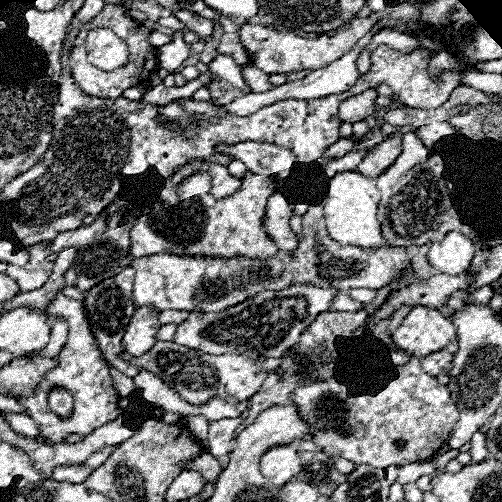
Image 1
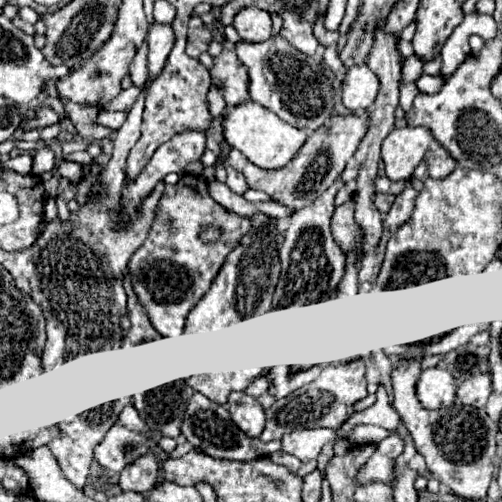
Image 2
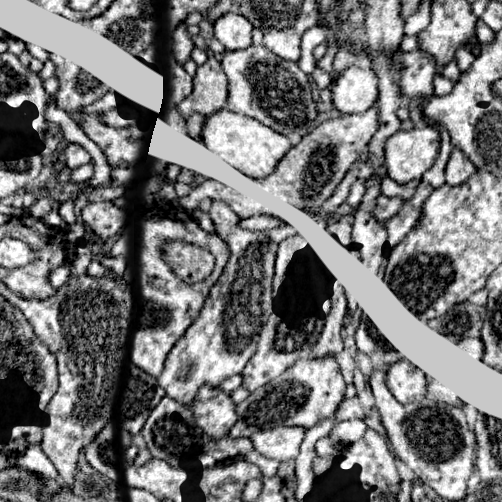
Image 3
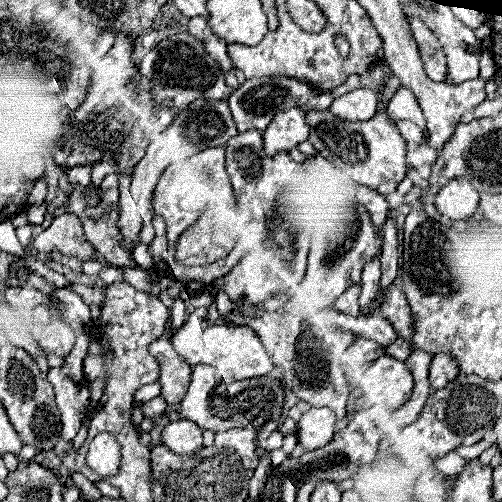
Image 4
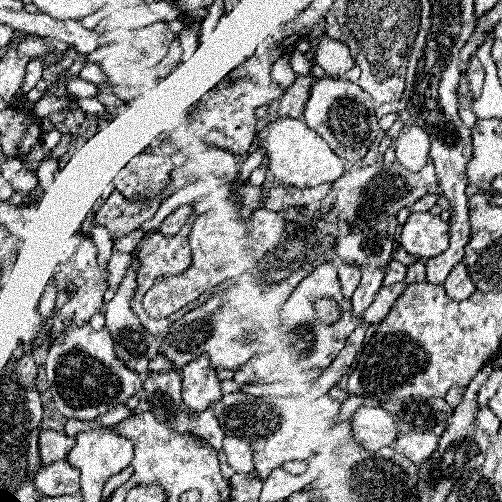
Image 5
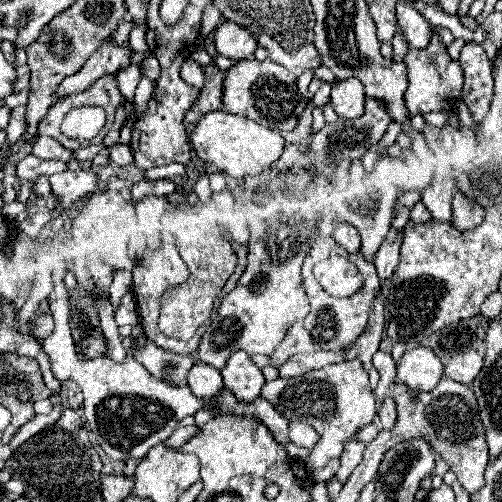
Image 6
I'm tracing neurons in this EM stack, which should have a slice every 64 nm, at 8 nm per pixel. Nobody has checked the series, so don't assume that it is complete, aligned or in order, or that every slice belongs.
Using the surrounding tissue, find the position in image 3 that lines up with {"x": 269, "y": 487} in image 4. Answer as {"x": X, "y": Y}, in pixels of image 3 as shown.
{"x": 334, "y": 6}

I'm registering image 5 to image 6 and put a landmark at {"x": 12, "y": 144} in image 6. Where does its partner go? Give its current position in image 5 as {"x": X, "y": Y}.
{"x": 63, "y": 58}

